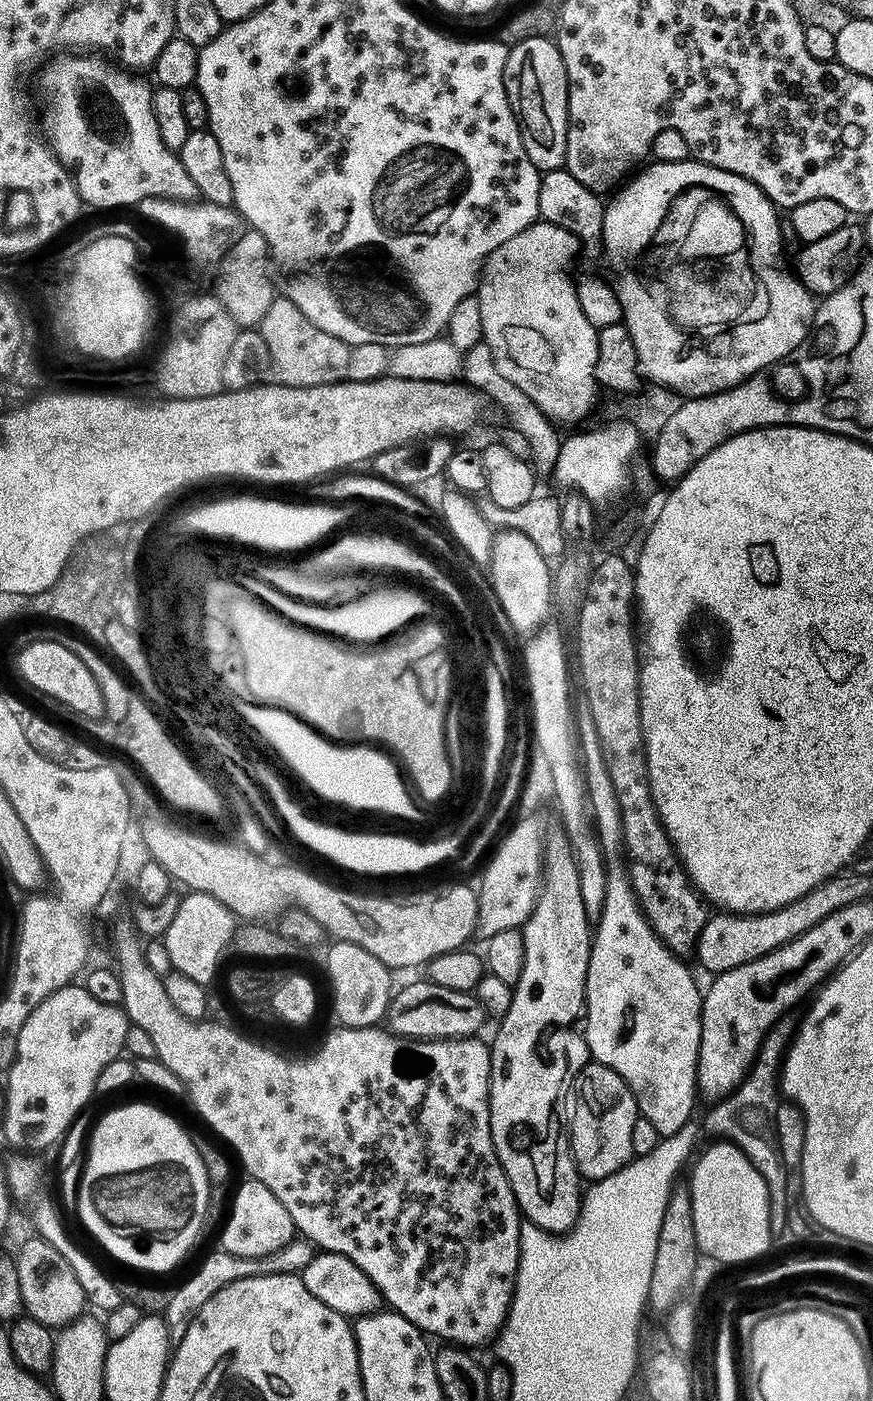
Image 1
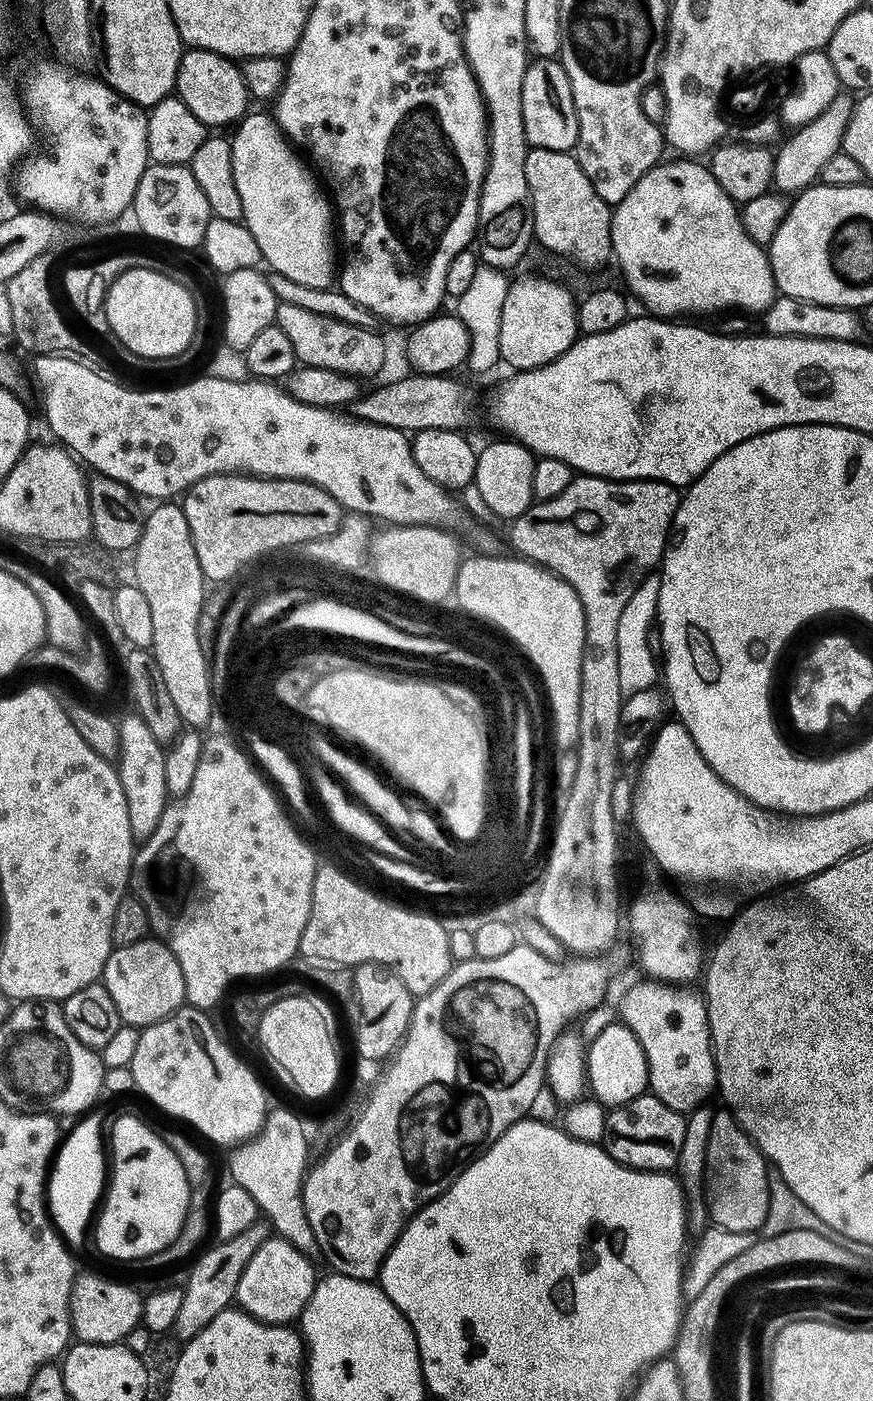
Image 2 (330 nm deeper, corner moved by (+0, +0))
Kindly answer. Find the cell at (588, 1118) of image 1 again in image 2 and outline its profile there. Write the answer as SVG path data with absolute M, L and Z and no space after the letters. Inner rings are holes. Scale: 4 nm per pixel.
M622 1022L607 1026L586 1048L586 1084L596 1095L595 1103L611 1110L645 1095L648 1087L646 1054L634 1034Z

